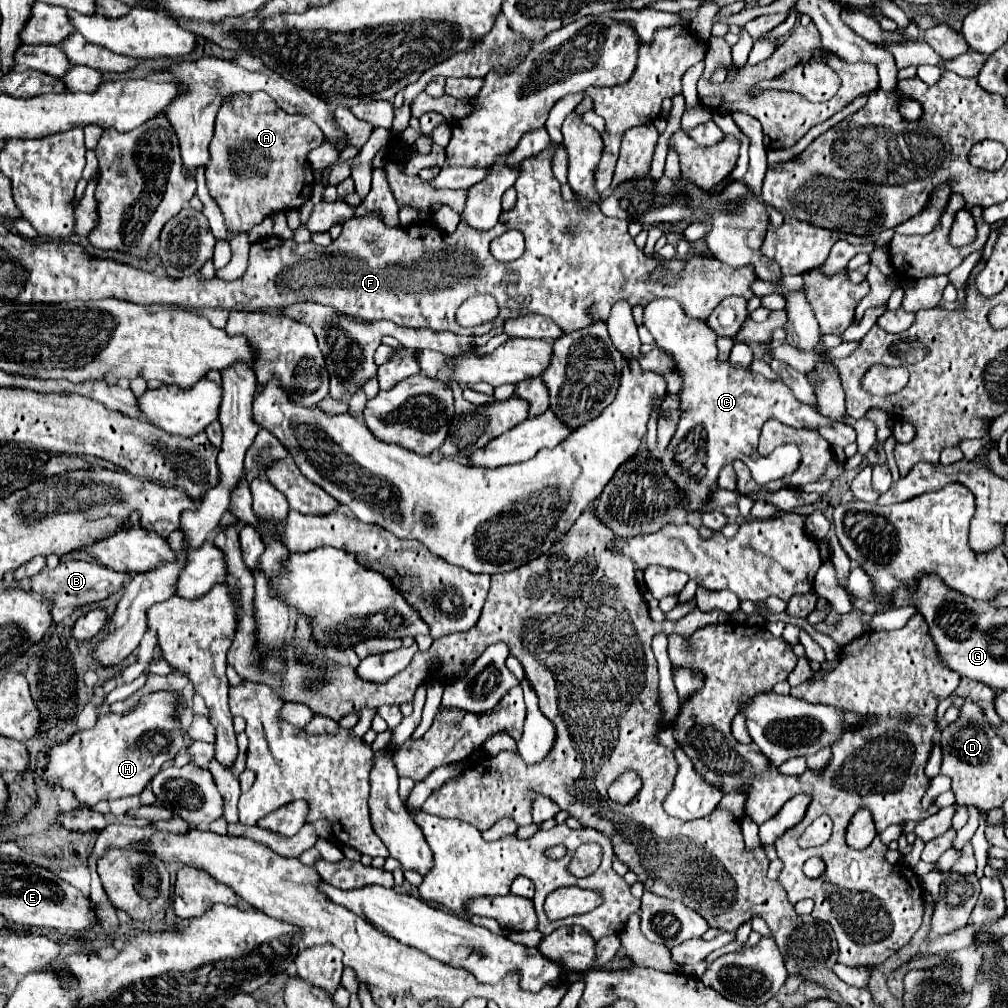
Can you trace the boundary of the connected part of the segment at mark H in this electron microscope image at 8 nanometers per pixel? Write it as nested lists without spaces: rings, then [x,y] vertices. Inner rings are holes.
[[[158,691],[142,697],[140,705],[128,715],[102,715],[92,729],[80,731],[66,743],[54,745],[48,751],[48,765],[42,773],[42,779],[50,787],[60,787],[74,793],[74,797],[86,807],[92,807],[98,801],[140,795],[158,769],[172,761],[174,755],[190,743],[186,731],[174,721],[174,705],[174,693]]]

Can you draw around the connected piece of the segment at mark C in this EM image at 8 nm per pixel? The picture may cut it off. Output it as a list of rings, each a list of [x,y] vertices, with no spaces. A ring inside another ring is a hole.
[[[656,299],[654,303],[648,303],[644,307],[644,327],[654,335],[656,345],[668,353],[672,353],[672,359],[676,363],[676,371],[682,375],[682,389],[680,389],[680,401],[682,401],[682,417],[678,423],[678,429],[666,447],[666,453],[662,455],[662,463],[666,469],[666,475],[678,483],[678,487],[688,495],[688,509],[696,511],[706,501],[708,493],[716,489],[718,473],[724,465],[730,465],[734,459],[748,459],[756,457],[758,437],[762,431],[762,425],[768,419],[778,419],[790,427],[806,427],[816,429],[830,445],[846,447],[848,443],[856,441],[856,431],[852,425],[846,423],[832,423],[832,419],[824,419],[816,409],[800,403],[794,399],[792,391],[782,381],[766,381],[760,375],[754,375],[752,371],[744,371],[740,367],[732,367],[728,361],[720,363],[716,359],[716,339],[718,335],[714,329],[710,329],[706,319],[690,319],[684,315],[682,307],[674,299]]]

